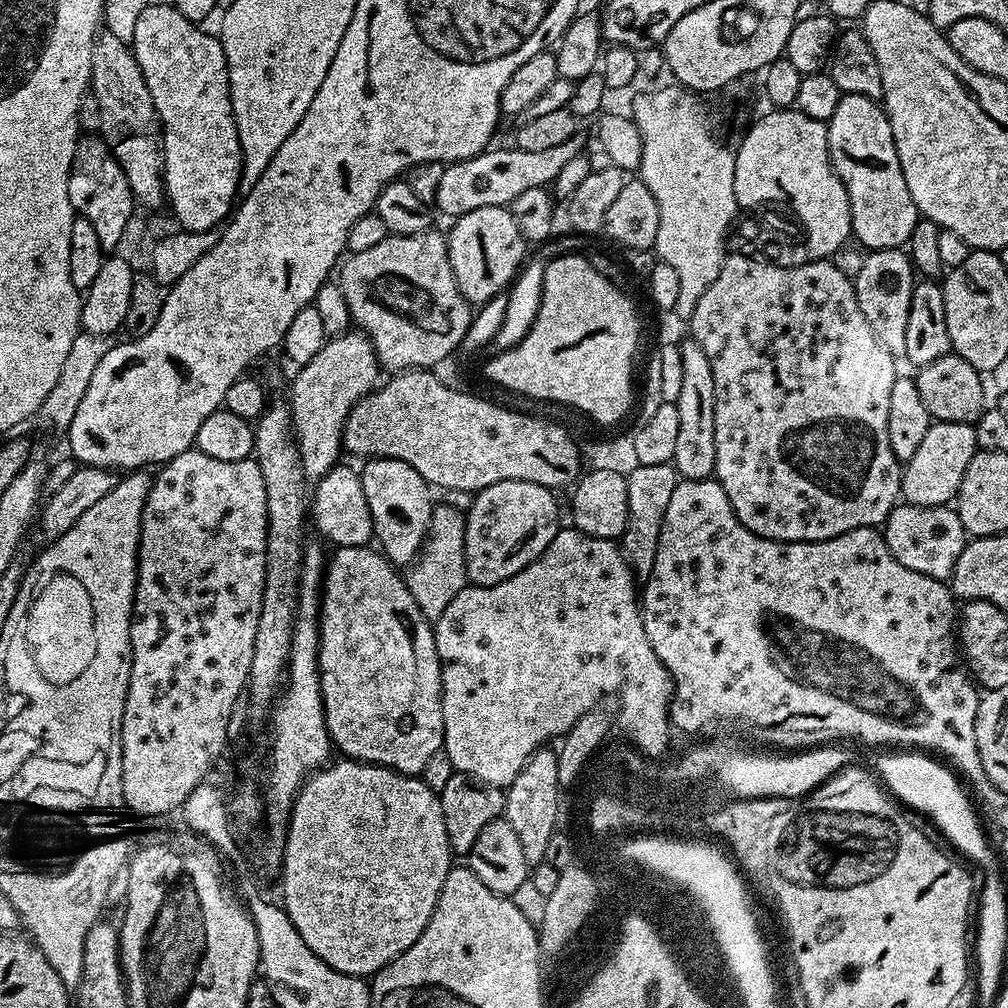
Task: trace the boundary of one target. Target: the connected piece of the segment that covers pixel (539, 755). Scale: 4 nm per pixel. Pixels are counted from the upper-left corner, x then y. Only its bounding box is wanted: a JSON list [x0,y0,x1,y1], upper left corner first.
[503,746,562,866]

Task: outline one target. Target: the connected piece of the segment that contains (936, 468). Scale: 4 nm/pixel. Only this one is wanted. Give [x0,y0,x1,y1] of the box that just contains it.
[900,420,976,506]

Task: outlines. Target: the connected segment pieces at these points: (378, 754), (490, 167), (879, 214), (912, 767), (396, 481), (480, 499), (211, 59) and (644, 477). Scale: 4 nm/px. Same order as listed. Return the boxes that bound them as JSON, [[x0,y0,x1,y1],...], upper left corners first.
[[320,546,444,777],[435,138,582,218],[826,93,918,250],[875,753,1000,874],[358,456,433,565],[464,480,556,586],[130,2,244,232],[622,464,678,582]]

